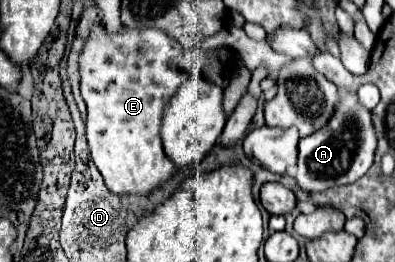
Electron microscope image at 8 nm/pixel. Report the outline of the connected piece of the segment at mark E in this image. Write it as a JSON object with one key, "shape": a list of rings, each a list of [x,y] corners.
{"shape":[[[93,23],[93,27],[89,29],[89,35],[79,55],[81,97],[87,103],[87,141],[91,149],[91,159],[101,171],[105,185],[117,195],[145,195],[159,187],[175,171],[173,163],[167,159],[161,147],[159,123],[167,99],[171,99],[177,87],[189,77],[187,69],[181,63],[181,55],[181,45],[155,27],[121,27],[117,33],[109,33],[103,23]]]}

